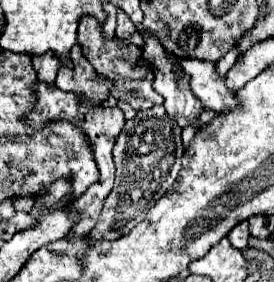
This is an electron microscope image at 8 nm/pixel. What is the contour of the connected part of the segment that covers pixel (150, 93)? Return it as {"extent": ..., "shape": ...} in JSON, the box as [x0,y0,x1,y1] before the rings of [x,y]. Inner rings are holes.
{"extent":[78,18,164,110],"shape":[[[82,18],[80,26],[78,26],[78,44],[84,50],[84,56],[88,58],[88,62],[94,66],[94,70],[104,76],[110,78],[112,86],[112,96],[130,104],[134,110],[148,110],[156,104],[162,104],[164,98],[152,88],[152,70],[148,70],[146,66],[138,64],[140,62],[140,50],[136,46],[124,46],[120,40],[104,40],[102,38],[102,28],[94,18]]]}

